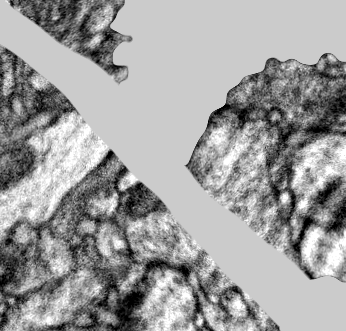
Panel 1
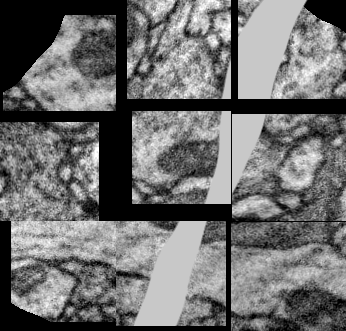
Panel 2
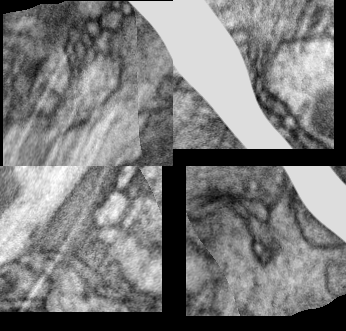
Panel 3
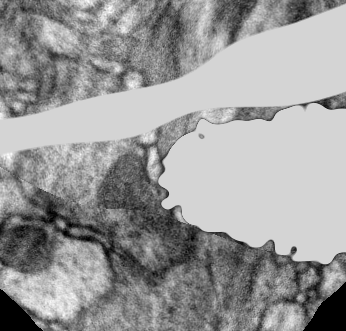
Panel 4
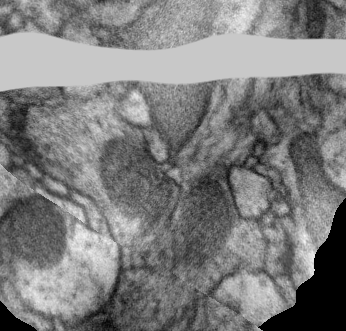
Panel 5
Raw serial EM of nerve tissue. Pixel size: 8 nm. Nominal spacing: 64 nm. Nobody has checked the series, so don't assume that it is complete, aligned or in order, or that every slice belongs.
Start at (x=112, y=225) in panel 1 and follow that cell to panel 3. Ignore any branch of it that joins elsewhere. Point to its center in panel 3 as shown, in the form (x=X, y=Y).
(x=153, y=275)

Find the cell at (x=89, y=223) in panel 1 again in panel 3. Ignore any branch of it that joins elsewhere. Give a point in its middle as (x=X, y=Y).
(x=111, y=235)

